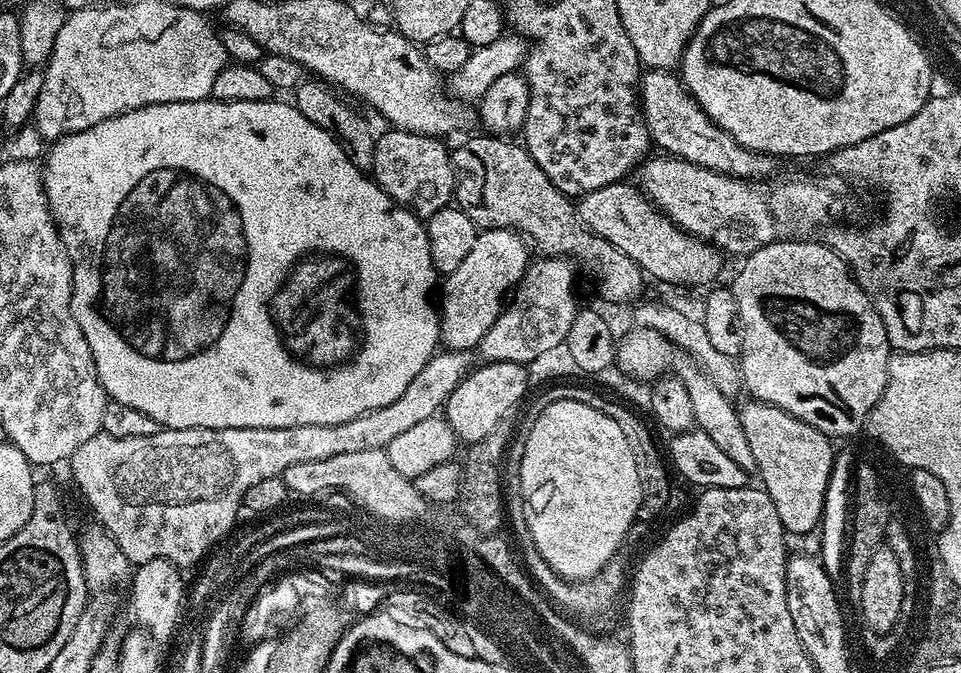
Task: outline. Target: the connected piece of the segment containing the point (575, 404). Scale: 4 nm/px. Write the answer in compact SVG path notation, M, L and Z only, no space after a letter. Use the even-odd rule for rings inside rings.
M556 400L541 409L524 440L524 453L520 456L518 495L524 500L525 523L536 548L553 571L570 581L590 579L622 548L624 535L640 516L642 482L638 478L636 455L630 450L630 442L626 442L626 434L622 434L618 422L602 414L602 410L586 406L586 402Z

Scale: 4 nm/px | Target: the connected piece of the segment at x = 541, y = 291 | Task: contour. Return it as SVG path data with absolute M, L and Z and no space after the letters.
M562 256L533 259L501 307L494 326L480 340L479 359L486 364L514 362L528 366L546 350L565 343L578 311L575 271L573 261Z

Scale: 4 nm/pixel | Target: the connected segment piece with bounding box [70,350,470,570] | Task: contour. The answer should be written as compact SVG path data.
M437 351L436 355L430 358L430 362L426 362L426 366L422 366L422 370L418 370L418 374L414 374L414 382L410 382L410 386L406 386L402 398L394 398L394 402L390 402L388 406L382 406L378 410L367 412L358 418L350 418L350 422L342 422L341 424L290 426L289 428L164 428L158 434L150 434L150 438L110 438L110 434L100 432L94 438L82 442L82 446L78 446L78 450L74 450L70 461L72 476L76 479L76 484L80 487L85 502L92 507L93 514L97 516L93 517L99 521L104 531L112 537L112 541L120 547L122 554L126 554L126 558L133 565L139 566L151 560L168 560L171 564L187 570L191 564L199 565L205 559L201 549L204 549L209 541L218 541L232 532L230 530L236 524L236 515L241 515L246 490L250 490L250 486L254 486L254 482L262 482L262 478L283 477L284 471L298 462L314 462L338 454L357 453L360 450L387 449L388 444L394 442L394 438L398 438L398 434L406 434L406 430L418 426L418 422L426 422L426 418L437 415L443 409L445 402L448 401L454 390L454 386L458 386L458 382L469 371L468 358L470 358L468 352Z

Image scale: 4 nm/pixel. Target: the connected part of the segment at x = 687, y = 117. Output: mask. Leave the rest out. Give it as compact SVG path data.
M667 68L645 71L639 90L640 110L648 123L648 133L652 135L652 144L660 147L657 149L661 153L703 168L712 168L715 172L724 172L727 176L738 176L741 180L760 182L765 179L763 176L771 174L773 157L743 148L729 132L709 120L675 71Z

